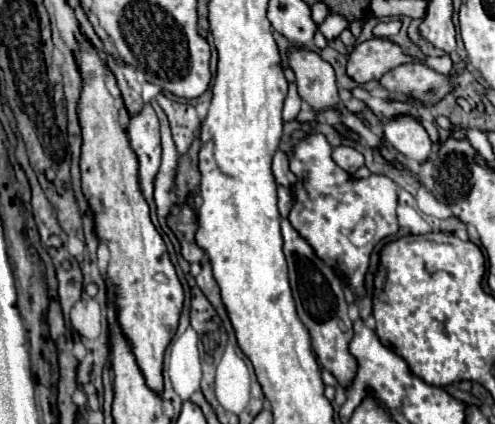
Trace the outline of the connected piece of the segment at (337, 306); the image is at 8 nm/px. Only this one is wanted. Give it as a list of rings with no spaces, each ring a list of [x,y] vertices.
[[[282,224],[282,236],[284,236],[284,254],[288,260],[288,274],[290,274],[290,286],[296,300],[298,318],[308,328],[312,336],[312,348],[316,352],[318,362],[322,368],[332,372],[332,376],[338,380],[342,388],[348,388],[356,376],[358,362],[350,354],[348,344],[352,340],[352,320],[348,318],[348,304],[344,300],[344,288],[340,278],[314,254],[314,250],[308,246],[306,240],[298,236],[298,232],[290,224]]]

